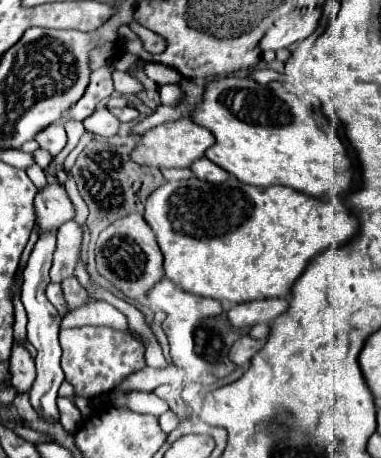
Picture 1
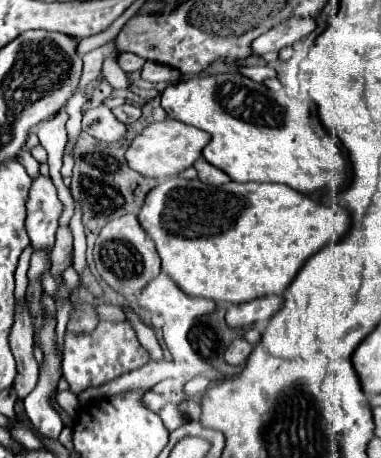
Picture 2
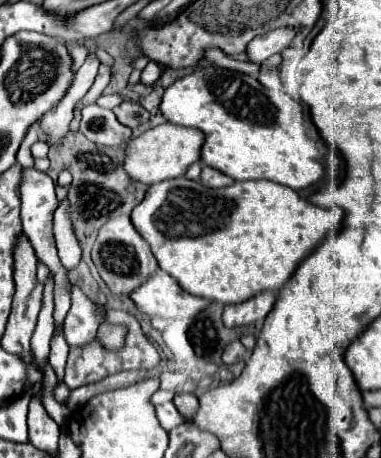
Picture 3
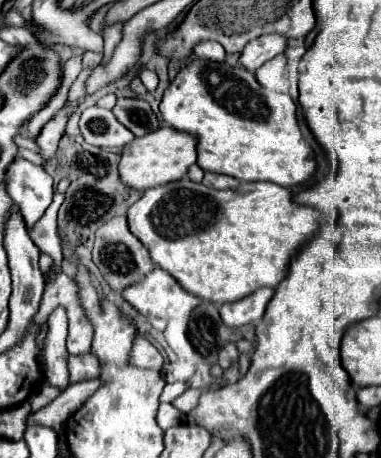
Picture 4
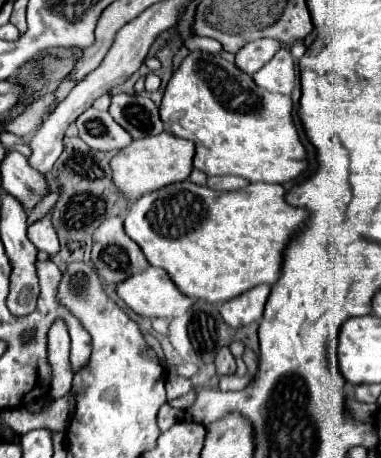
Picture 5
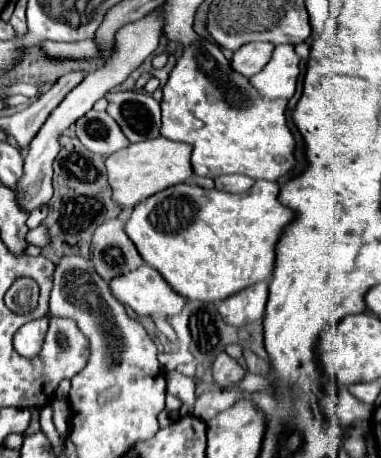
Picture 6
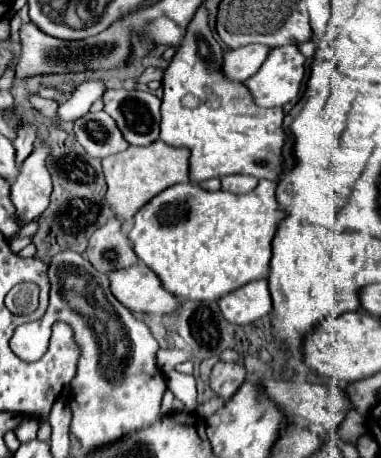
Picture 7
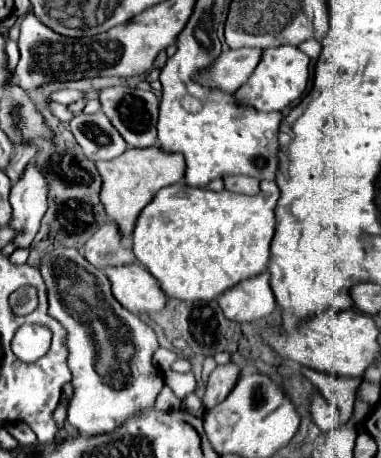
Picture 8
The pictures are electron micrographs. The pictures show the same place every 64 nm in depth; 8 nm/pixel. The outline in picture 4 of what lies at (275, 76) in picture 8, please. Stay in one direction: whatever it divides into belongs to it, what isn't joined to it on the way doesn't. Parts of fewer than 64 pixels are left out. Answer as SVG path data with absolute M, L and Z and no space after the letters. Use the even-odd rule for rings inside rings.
M278 54L272 60L268 60L266 64L262 64L256 70L256 80L268 90L288 92L288 84L286 84L286 56Z

